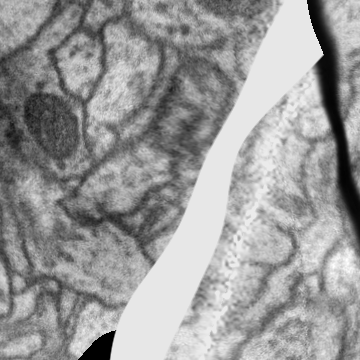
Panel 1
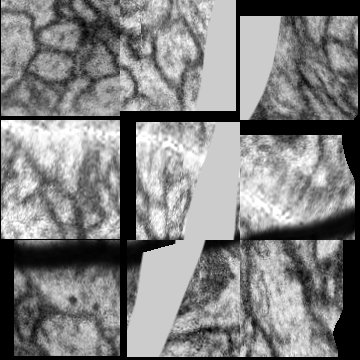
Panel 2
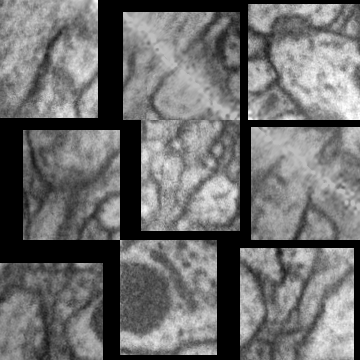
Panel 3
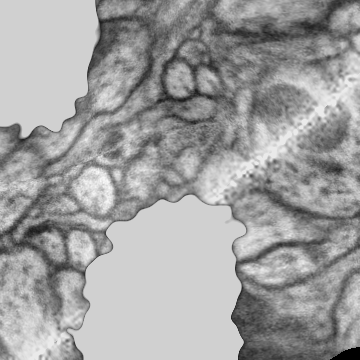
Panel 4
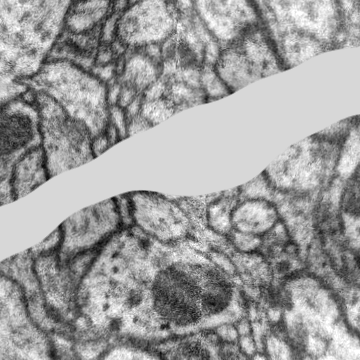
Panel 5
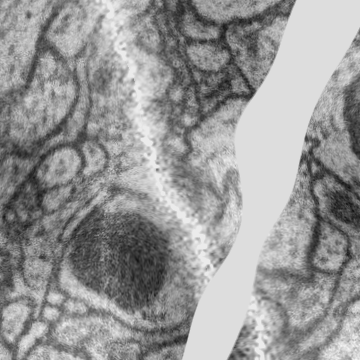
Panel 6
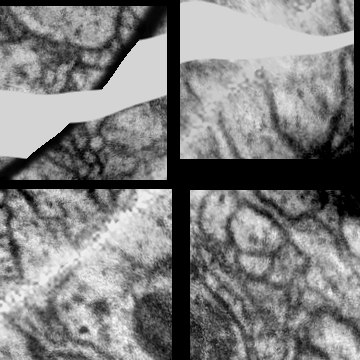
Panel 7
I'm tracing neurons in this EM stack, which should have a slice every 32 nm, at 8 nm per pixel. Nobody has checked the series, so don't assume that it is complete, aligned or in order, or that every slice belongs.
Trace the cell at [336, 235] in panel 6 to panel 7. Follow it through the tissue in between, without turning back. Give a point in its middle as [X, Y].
[1, 263]

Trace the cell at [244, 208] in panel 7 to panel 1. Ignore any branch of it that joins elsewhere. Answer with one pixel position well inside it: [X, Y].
[317, 123]

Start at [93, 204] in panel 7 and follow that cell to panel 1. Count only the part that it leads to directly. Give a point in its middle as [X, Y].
[115, 187]

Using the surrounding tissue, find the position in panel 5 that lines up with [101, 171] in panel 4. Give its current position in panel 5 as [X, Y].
[160, 35]

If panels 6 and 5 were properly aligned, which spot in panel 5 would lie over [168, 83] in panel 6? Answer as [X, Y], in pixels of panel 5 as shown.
[124, 27]

